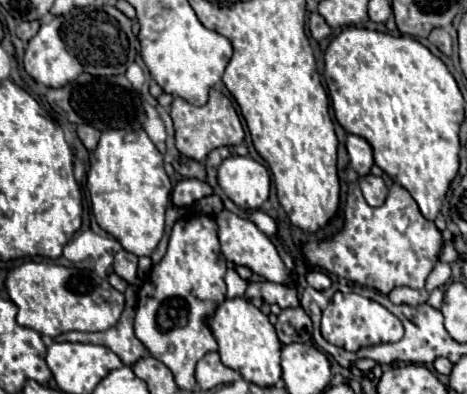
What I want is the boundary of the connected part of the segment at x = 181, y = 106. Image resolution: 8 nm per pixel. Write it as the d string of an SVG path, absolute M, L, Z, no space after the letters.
M210 90L210 98L204 106L192 106L182 98L174 98L170 116L174 120L174 130L176 130L176 148L180 154L204 162L206 156L220 146L238 146L244 140L244 128L240 124L240 118L232 106L232 102L220 92L220 90Z

